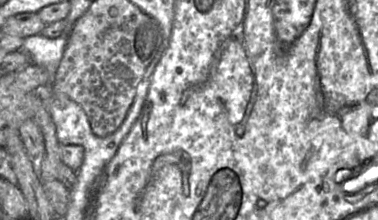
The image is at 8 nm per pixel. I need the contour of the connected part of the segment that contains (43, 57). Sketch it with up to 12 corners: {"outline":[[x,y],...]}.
{"outline":[[68,36],[23,38],[32,64],[51,74],[63,57]]}

